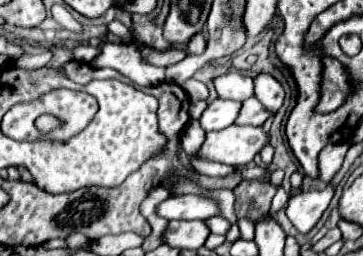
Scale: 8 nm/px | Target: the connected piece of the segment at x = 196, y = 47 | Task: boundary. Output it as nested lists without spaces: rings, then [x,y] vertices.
[[[199,31],[199,33],[195,33],[191,39],[189,39],[189,53],[193,53],[193,55],[197,55],[197,53],[203,53],[205,51],[205,37],[203,37],[203,33]]]

